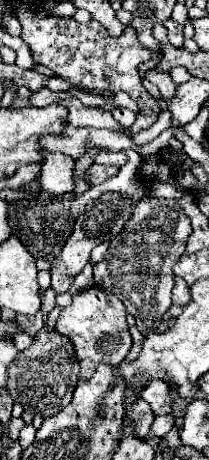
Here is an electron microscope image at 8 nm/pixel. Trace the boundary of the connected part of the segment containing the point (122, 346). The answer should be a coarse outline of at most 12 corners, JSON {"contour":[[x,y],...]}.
{"contour":[[99,287],[73,295],[55,329],[91,379],[131,349],[121,299]]}

